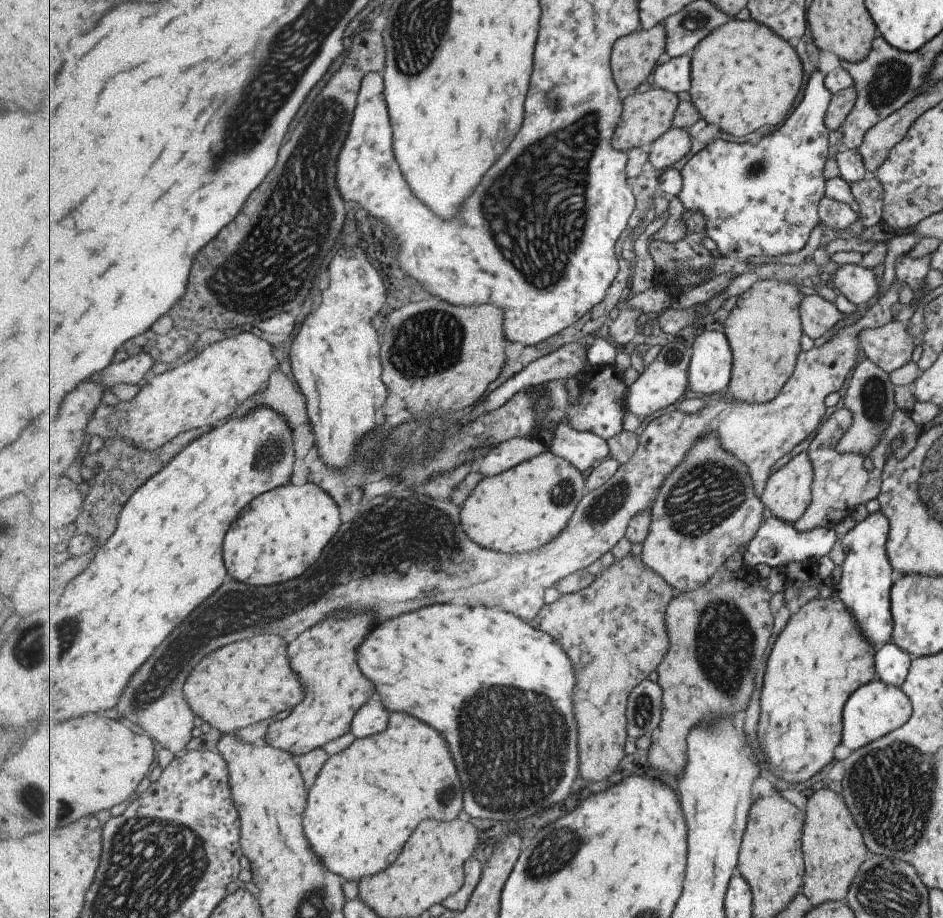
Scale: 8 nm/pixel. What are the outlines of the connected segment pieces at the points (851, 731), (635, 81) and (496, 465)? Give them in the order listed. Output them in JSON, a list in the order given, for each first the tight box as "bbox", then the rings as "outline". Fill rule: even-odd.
[{"bbox":[841,680,911,751],"outline":[[[871,680],[854,690],[843,706],[843,732],[841,744],[851,751],[857,750],[884,734],[899,728],[911,714],[910,700],[900,687],[891,686],[881,680]]]},{"bbox":[615,26,667,95],"outline":[[[665,26],[640,29],[621,38],[615,46],[615,78],[624,95],[631,94],[654,74],[655,66],[665,60],[667,50],[667,30]]]},{"bbox":[476,437,549,476],"outline":[[[515,437],[509,441],[497,445],[487,452],[481,461],[477,463],[476,469],[483,476],[495,476],[511,470],[513,466],[521,464],[548,450],[549,447],[537,438],[531,440],[525,437]]]}]

